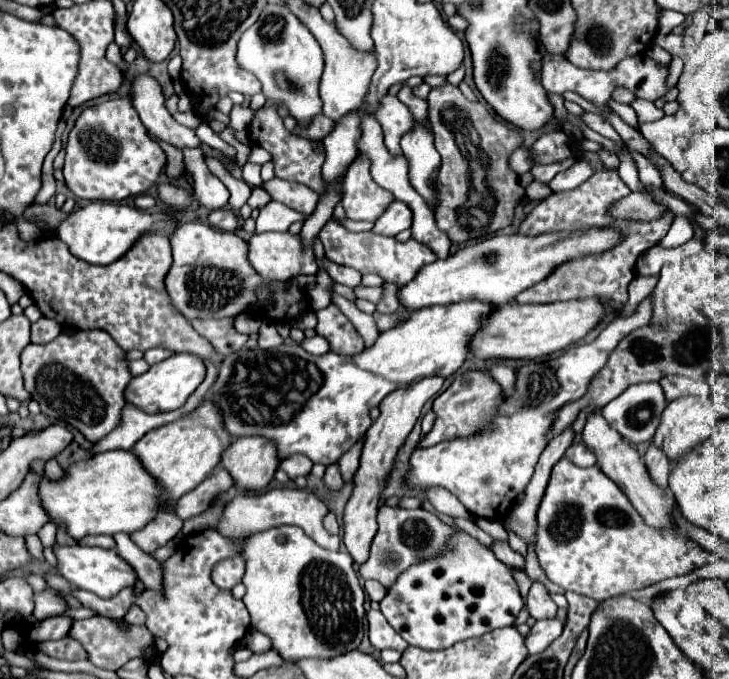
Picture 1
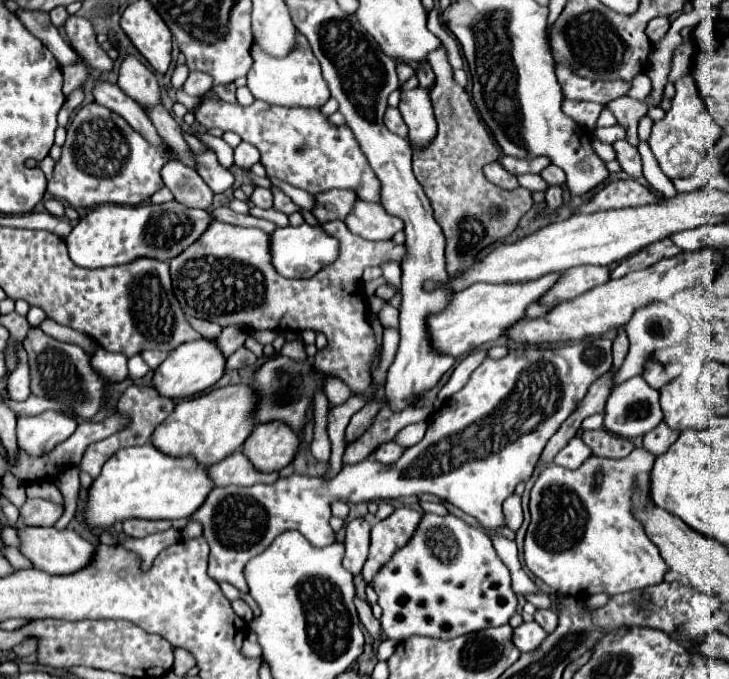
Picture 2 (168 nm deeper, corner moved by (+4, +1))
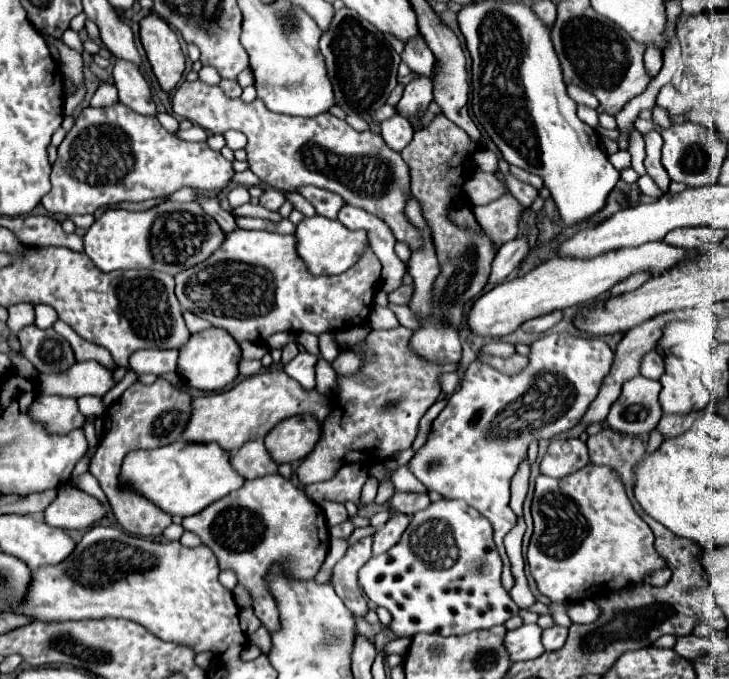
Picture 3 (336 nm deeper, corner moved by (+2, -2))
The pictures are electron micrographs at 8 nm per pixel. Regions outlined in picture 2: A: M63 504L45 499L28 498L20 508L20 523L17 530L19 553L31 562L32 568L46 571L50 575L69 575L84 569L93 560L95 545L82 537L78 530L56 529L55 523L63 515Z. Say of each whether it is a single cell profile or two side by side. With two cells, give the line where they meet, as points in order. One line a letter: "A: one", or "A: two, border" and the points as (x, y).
A: two, border (23, 526), (38, 526), (53, 526)

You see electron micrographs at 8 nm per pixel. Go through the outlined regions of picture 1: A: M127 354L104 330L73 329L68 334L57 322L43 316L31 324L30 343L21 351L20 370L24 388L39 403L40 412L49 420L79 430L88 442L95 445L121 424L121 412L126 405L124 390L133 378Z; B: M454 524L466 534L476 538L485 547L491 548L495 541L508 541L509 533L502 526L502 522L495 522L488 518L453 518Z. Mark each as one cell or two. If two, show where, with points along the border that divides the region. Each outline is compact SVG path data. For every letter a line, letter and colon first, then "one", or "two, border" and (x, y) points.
A: two, border (62, 328), (50, 341), (30, 343)
B: two, border (474, 518), (474, 521), (495, 540)

